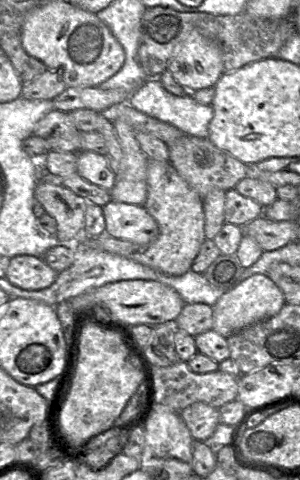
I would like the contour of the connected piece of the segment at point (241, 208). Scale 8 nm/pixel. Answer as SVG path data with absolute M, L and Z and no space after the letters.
M235 188L226 192L225 221L244 227L247 223L260 217L264 207L255 200L241 195Z

